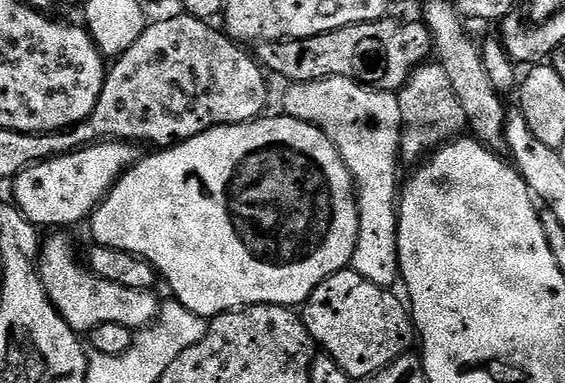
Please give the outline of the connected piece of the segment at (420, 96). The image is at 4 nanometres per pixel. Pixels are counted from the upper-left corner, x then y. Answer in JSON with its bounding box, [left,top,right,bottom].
[396,62,468,166]

